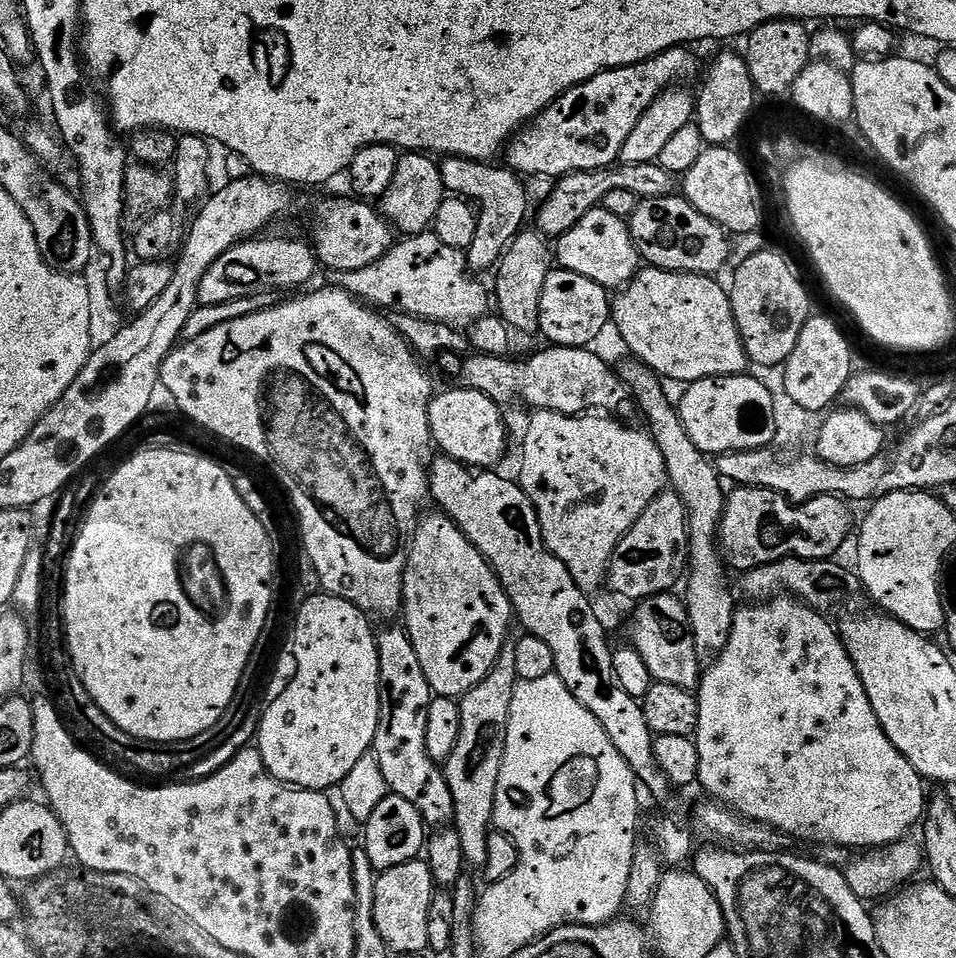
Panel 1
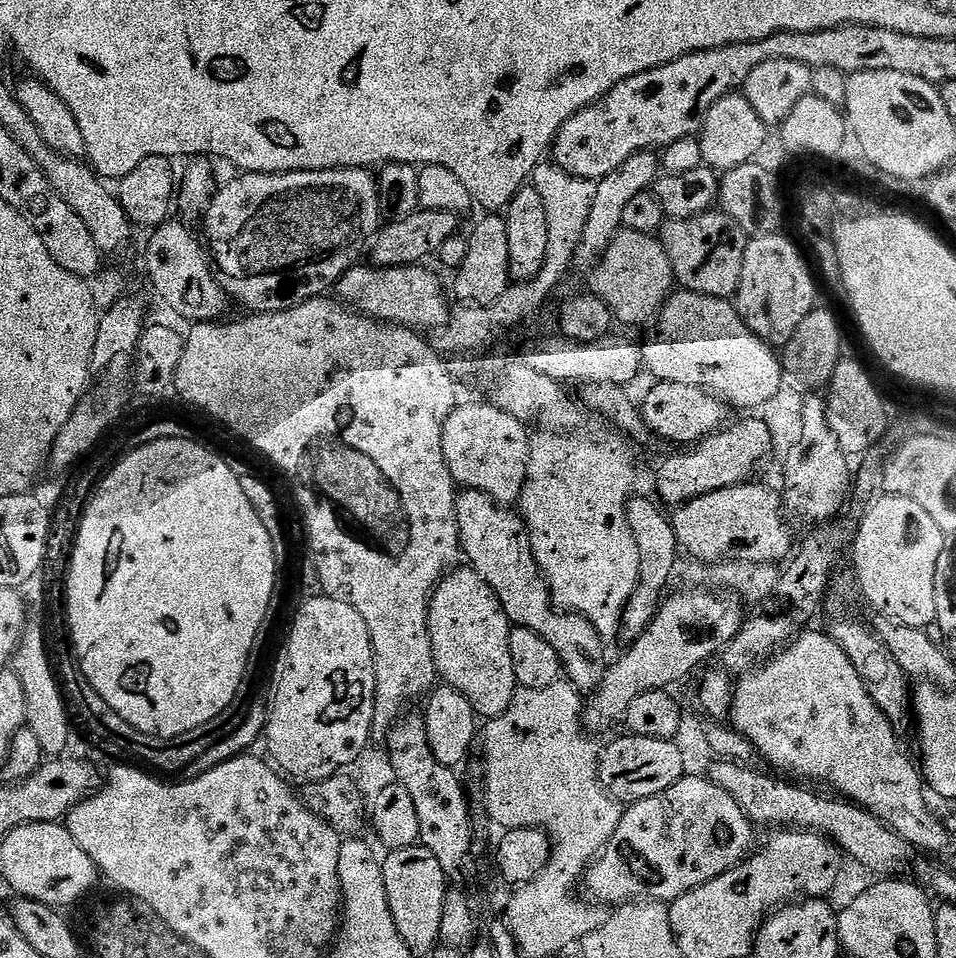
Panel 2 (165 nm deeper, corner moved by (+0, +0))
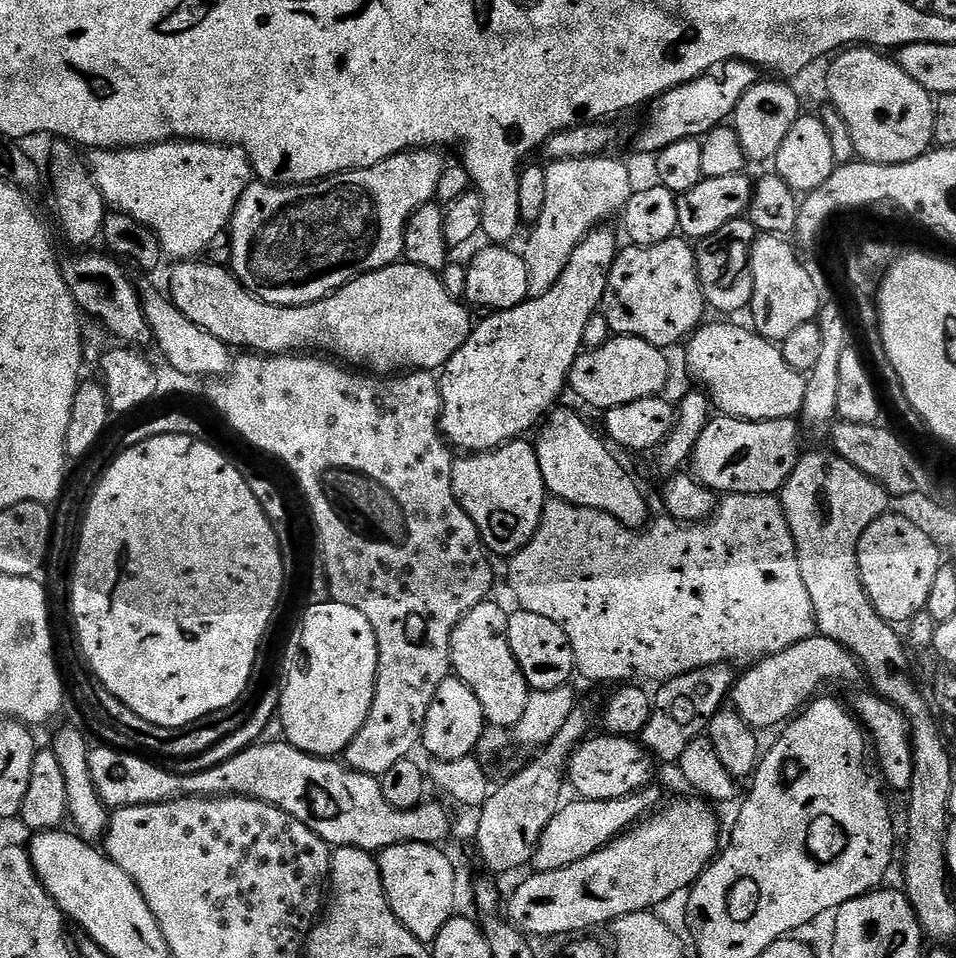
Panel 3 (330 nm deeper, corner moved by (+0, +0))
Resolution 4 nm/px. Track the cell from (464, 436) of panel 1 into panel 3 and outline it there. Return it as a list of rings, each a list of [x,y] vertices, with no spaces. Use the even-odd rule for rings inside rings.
[[[517,438],[491,452],[464,454],[453,463],[454,494],[478,526],[489,553],[511,558],[528,545],[540,525],[546,503],[546,489],[539,469],[538,454],[527,439]]]

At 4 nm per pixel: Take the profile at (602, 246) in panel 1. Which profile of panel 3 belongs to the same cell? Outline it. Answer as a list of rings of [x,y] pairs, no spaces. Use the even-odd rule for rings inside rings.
[[[677,234],[658,246],[637,248],[621,247],[616,253],[616,261],[610,270],[606,286],[602,315],[608,323],[609,333],[618,336],[633,336],[650,342],[655,348],[671,349],[671,344],[687,341],[705,319],[706,301],[698,278],[695,247],[683,235]]]

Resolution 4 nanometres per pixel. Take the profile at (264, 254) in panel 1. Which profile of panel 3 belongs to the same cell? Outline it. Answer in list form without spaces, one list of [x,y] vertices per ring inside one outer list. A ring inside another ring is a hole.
[[[413,148],[369,168],[340,172],[314,184],[249,184],[238,198],[230,225],[232,275],[239,278],[247,292],[267,304],[297,308],[331,296],[364,272],[397,263],[404,255],[404,235],[414,210],[437,199],[438,182],[446,167],[442,153],[435,148]]]

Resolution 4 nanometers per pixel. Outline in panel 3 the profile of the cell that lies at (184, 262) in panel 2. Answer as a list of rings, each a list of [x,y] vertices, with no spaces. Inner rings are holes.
[[[196,258],[173,263],[167,291],[172,303],[182,310],[186,318],[190,318],[190,322],[197,324],[203,332],[214,334],[214,338],[232,350],[244,348],[240,350],[266,356],[304,354],[311,350],[316,354],[341,356],[336,358],[349,360],[344,362],[372,374],[400,374],[405,370],[443,369],[444,364],[450,362],[450,358],[454,358],[454,354],[458,354],[458,350],[470,338],[474,327],[474,319],[467,312],[469,309],[457,297],[446,294],[446,286],[439,275],[417,264],[397,262],[373,272],[364,272],[348,284],[343,284],[331,296],[313,304],[287,308],[267,304],[247,292],[239,278],[233,276],[227,267],[200,263],[204,262]]]

